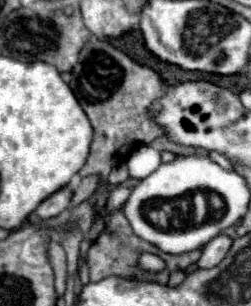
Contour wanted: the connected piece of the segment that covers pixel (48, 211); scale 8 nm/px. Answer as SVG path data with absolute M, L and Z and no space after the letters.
M62 187L62 189L58 189L54 195L50 195L48 199L44 199L34 213L36 213L40 219L56 217L56 215L60 215L62 211L68 209L70 201L72 201L72 189L70 189L70 187Z

